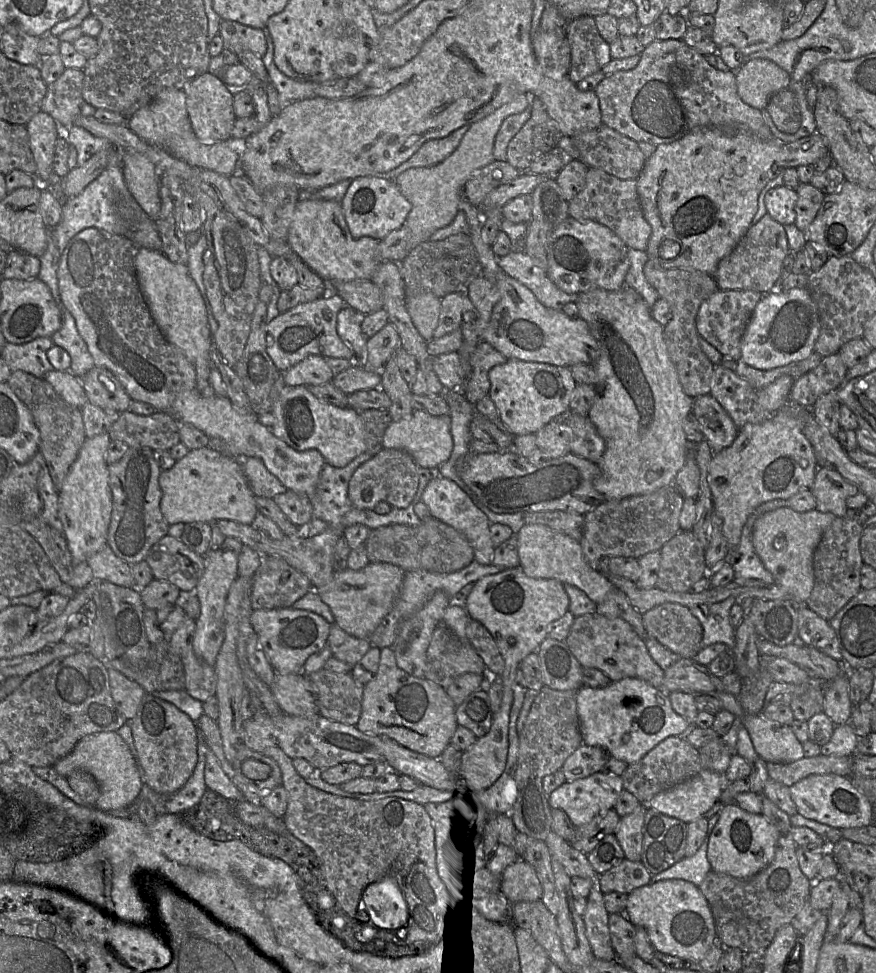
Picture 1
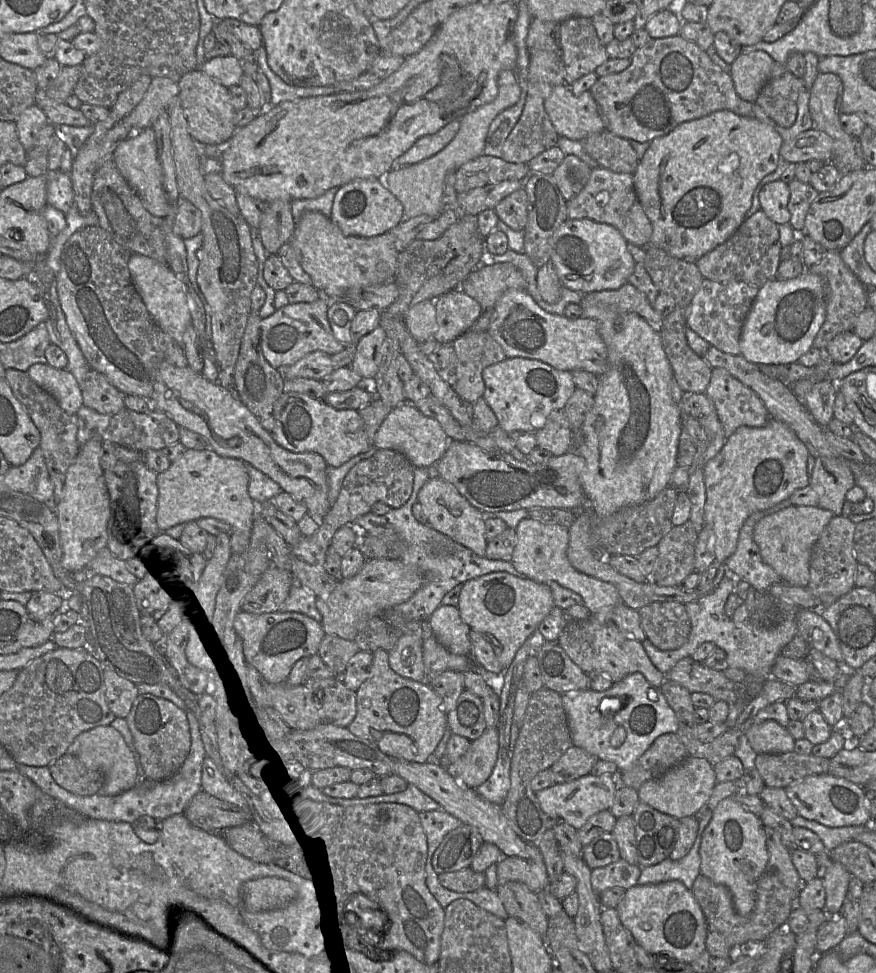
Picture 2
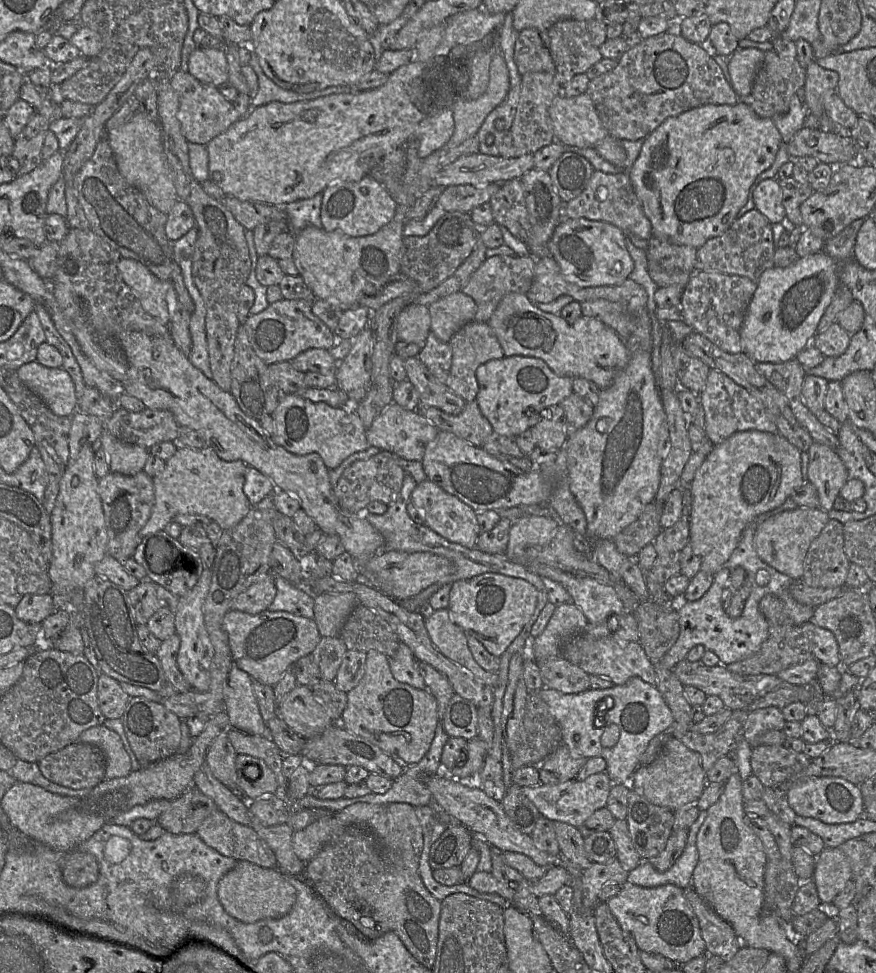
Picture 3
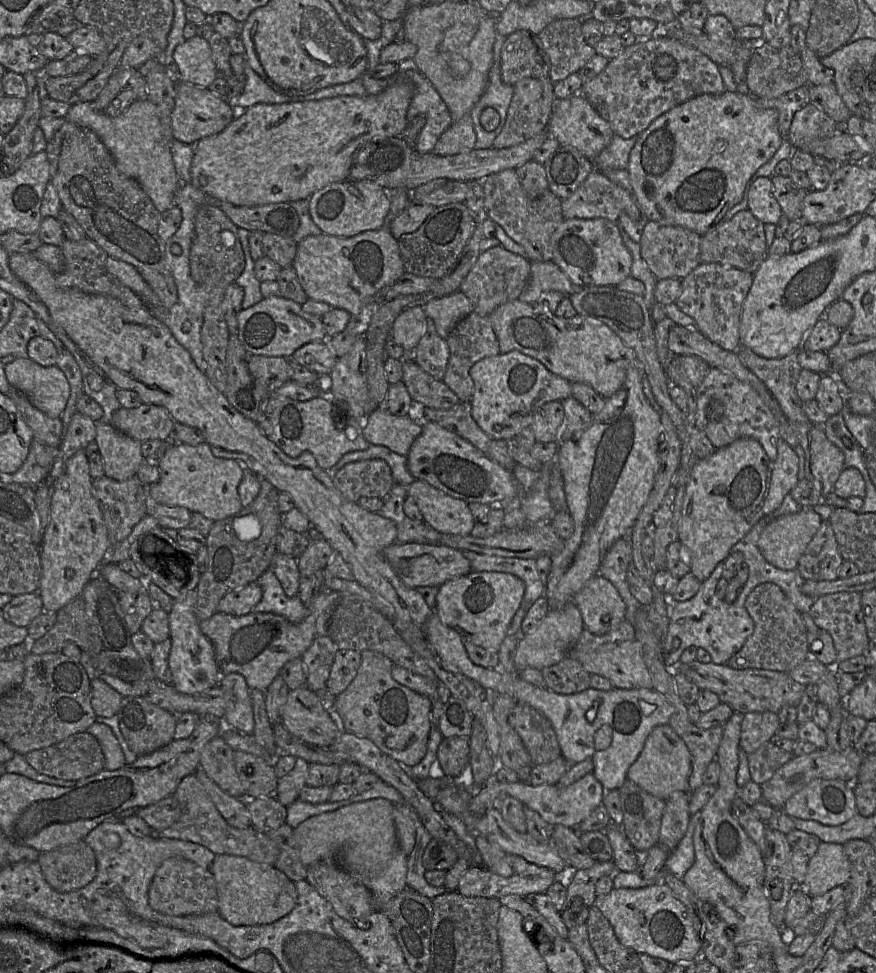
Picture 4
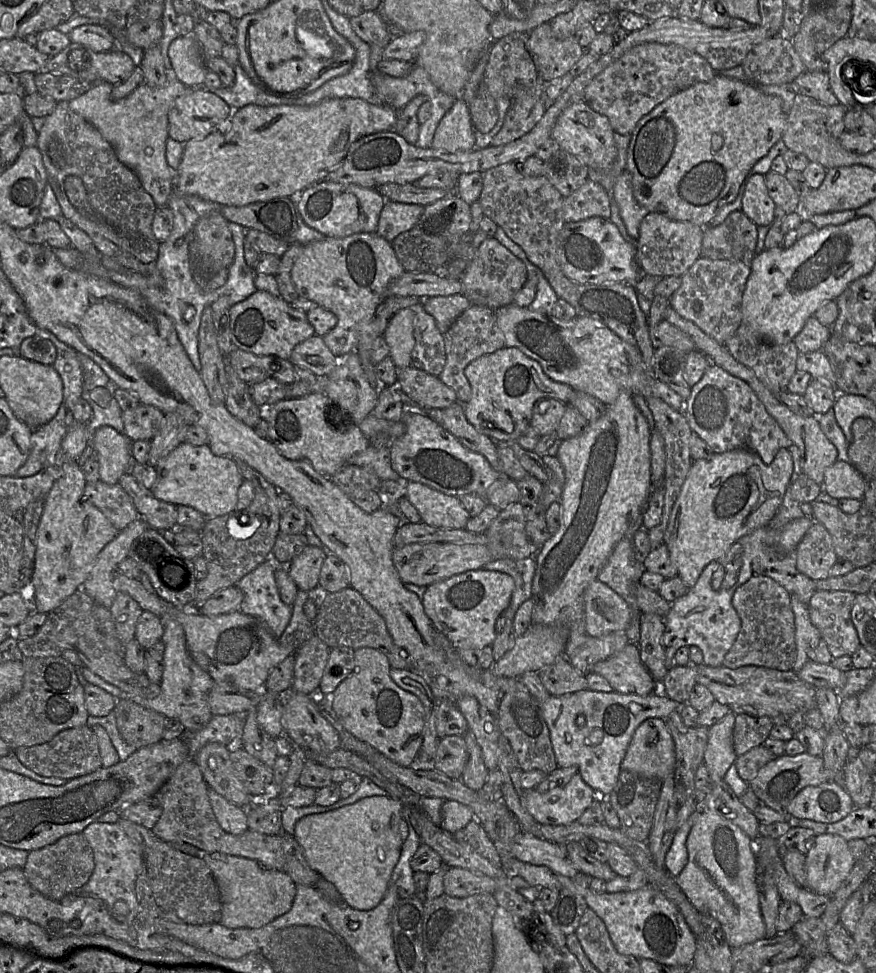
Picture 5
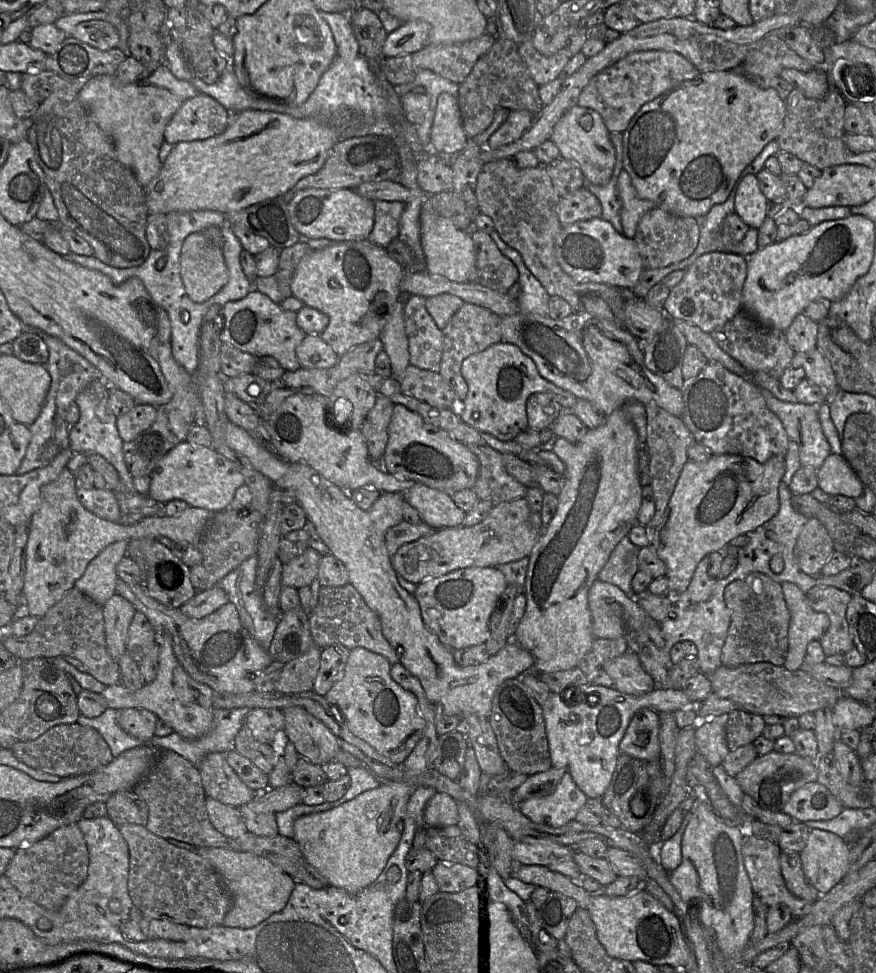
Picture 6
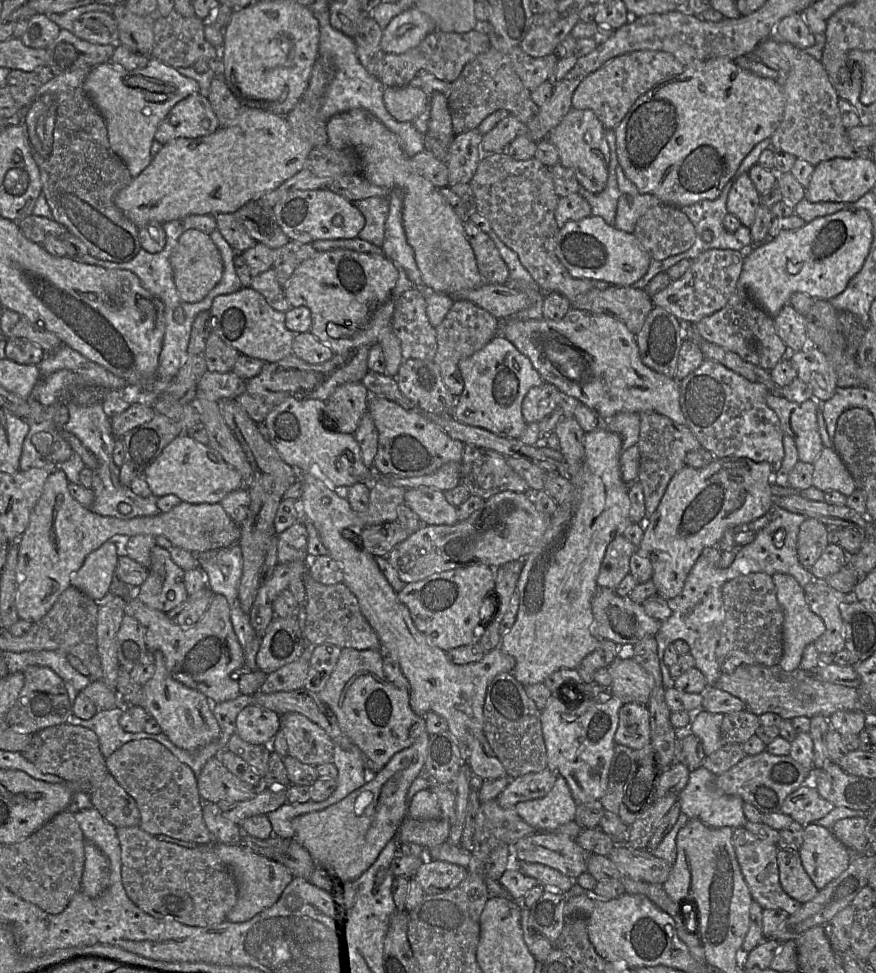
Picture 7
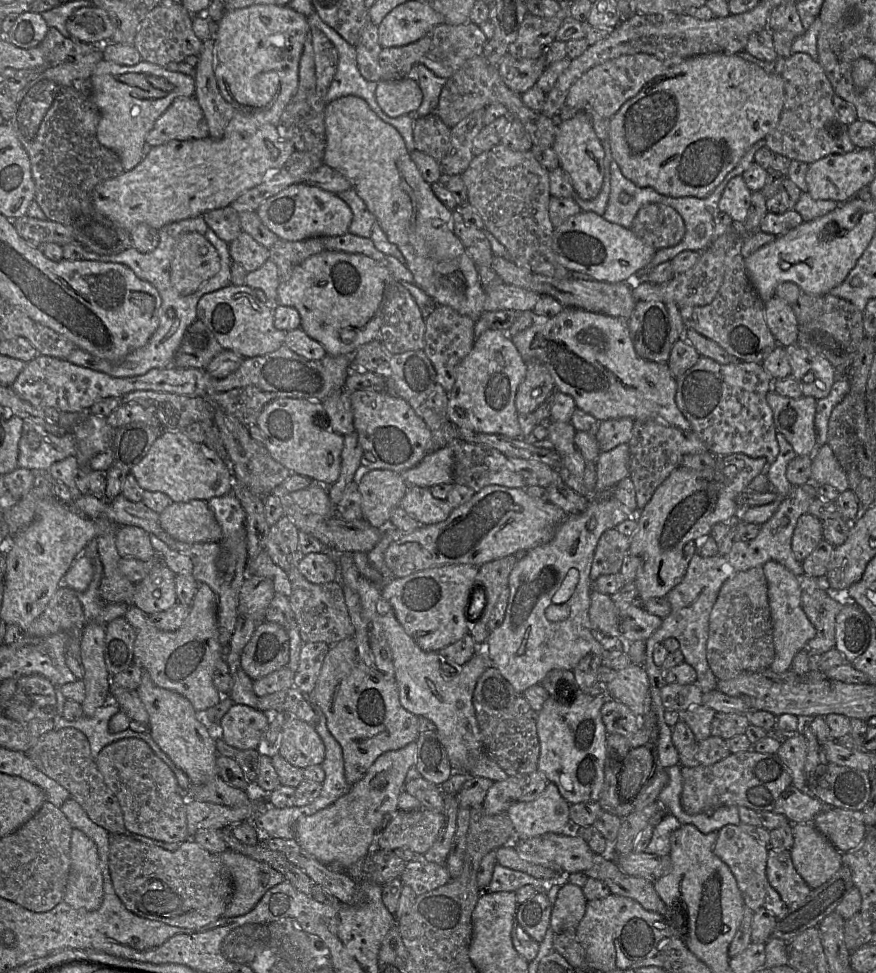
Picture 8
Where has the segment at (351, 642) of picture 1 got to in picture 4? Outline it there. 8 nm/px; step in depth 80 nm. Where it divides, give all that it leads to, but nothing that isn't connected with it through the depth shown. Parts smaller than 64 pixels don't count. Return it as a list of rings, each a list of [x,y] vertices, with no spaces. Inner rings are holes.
[[[316,636],[311,646],[300,656],[307,669],[307,680],[305,687],[311,691],[316,692],[324,689],[329,678],[330,671],[338,652],[339,647],[328,636]]]

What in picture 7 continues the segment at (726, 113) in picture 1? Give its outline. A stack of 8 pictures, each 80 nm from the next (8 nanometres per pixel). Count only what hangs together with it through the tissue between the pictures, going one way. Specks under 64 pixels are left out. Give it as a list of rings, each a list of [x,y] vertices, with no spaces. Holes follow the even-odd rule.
[[[635,51],[618,56],[579,84],[572,96],[572,108],[592,110],[606,129],[614,129],[640,96],[657,83],[680,75],[685,68],[672,54],[663,51]]]

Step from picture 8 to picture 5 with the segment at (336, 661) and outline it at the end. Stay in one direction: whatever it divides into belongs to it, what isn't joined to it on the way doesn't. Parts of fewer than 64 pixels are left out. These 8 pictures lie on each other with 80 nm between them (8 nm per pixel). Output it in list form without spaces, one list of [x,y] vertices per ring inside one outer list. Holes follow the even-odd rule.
[[[375,648],[354,651],[354,669],[329,696],[330,707],[343,727],[401,766],[410,766],[423,742],[424,707],[413,693],[400,688],[390,677],[386,655]]]

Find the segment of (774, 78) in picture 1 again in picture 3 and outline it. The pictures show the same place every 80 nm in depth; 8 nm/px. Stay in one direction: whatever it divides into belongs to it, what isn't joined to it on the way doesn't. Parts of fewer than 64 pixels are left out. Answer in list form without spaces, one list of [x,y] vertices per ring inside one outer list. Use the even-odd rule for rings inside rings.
[[[740,47],[727,58],[731,85],[737,95],[751,94],[755,76],[764,59],[765,52],[762,50]]]

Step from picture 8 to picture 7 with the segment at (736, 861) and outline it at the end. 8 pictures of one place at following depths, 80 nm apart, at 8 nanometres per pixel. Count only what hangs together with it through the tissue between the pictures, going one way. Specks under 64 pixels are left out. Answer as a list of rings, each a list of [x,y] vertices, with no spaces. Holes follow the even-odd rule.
[[[743,827],[733,830],[732,843],[753,901],[759,903],[764,909],[782,909],[789,915],[800,909],[802,903],[791,898],[780,884],[777,863],[779,848],[776,844],[759,839]]]

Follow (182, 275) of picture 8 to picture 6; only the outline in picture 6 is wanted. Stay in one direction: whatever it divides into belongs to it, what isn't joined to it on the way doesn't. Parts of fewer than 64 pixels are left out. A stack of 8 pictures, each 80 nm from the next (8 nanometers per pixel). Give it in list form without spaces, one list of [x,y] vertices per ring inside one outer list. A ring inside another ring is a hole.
[[[200,232],[185,238],[181,248],[180,267],[186,293],[196,303],[207,301],[229,280],[221,248]]]

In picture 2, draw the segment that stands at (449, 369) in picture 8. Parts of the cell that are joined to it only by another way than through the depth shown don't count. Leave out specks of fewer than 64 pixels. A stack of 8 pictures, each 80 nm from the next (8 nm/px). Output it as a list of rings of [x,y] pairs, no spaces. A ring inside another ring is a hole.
[[[468,330],[457,337],[452,346],[457,357],[457,380],[453,389],[461,398],[474,403],[485,391],[483,370],[507,357],[487,331]]]

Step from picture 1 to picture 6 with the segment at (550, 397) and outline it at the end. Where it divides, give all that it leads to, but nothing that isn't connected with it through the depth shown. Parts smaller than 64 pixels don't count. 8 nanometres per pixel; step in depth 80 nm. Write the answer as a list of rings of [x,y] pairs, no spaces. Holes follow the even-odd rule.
[[[504,341],[465,358],[461,374],[468,391],[465,399],[456,404],[460,405],[459,417],[466,424],[502,441],[514,440],[528,426],[526,403],[532,394],[551,393],[564,410],[571,410],[578,399],[571,392],[544,379],[531,358],[516,345]]]

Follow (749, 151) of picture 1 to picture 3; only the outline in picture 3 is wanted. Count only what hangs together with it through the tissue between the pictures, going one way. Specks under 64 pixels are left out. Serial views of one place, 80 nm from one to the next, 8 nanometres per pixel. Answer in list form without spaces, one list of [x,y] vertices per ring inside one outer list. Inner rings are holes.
[[[743,102],[735,105],[708,104],[693,108],[678,116],[667,118],[643,140],[638,158],[628,170],[625,170],[629,174],[631,184],[642,209],[651,222],[652,235],[660,240],[667,240],[676,245],[692,246],[696,249],[704,245],[707,240],[722,235],[736,220],[739,210],[747,203],[749,189],[757,176],[773,164],[782,142],[782,136],[773,120],[760,117],[749,105]]]

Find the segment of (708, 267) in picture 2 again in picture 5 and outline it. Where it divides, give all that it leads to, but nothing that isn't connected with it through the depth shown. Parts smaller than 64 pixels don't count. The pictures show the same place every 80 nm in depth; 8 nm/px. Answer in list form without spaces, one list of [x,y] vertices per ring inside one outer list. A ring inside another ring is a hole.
[[[736,210],[721,224],[704,228],[701,256],[738,261],[750,267],[756,255],[757,240],[758,226],[741,210]]]

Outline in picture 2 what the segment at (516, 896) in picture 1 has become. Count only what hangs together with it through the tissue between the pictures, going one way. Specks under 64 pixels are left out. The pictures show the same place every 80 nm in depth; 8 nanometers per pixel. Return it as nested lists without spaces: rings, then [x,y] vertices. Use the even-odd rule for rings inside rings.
[[[515,856],[502,857],[497,863],[497,876],[498,883],[522,882],[536,894],[550,884],[546,867],[538,867],[526,859]]]

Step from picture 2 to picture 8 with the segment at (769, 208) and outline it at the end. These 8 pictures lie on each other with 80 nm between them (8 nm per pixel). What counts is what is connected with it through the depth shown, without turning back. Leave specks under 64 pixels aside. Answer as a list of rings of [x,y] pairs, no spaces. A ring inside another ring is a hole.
[[[742,175],[735,176],[727,183],[718,208],[733,221],[744,223],[748,216],[751,194],[752,191],[747,187]]]

